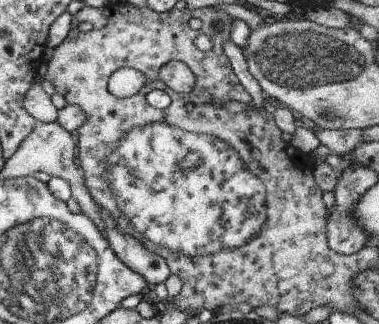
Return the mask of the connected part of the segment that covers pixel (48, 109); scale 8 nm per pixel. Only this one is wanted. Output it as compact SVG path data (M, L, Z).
M46 64L39 65L36 76L38 80L26 92L26 98L24 98L24 110L34 117L38 124L53 123L57 120L59 113L59 110L56 109L56 106L54 106L50 99L51 96L48 96L48 93L42 88L46 68Z

